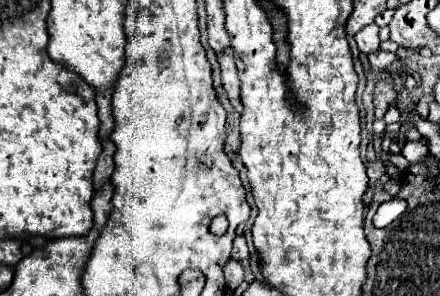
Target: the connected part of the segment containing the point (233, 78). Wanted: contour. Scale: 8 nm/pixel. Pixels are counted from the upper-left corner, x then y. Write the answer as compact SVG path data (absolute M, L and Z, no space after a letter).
M225 49L225 53L217 55L219 63L221 63L221 77L223 77L223 87L231 99L231 103L235 105L237 111L241 111L241 81L237 75L237 67L235 67L235 57L233 57L233 49Z

